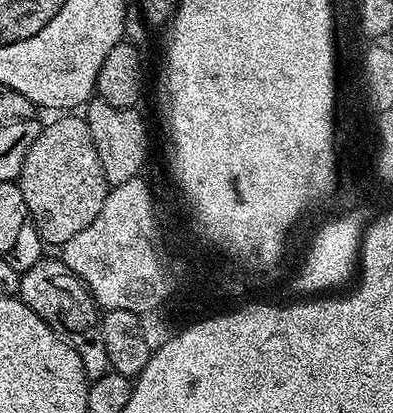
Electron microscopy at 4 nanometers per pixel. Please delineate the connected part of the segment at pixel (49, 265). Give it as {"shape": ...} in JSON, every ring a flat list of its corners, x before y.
{"shape":[[44,258,29,266,29,270,22,272,19,277,17,296,25,306,29,306,29,310,33,310,33,314,37,314,37,318,41,318,65,343,77,350,88,381,112,371,109,354,105,350,101,309,91,297,87,285,73,275,62,259]]}

